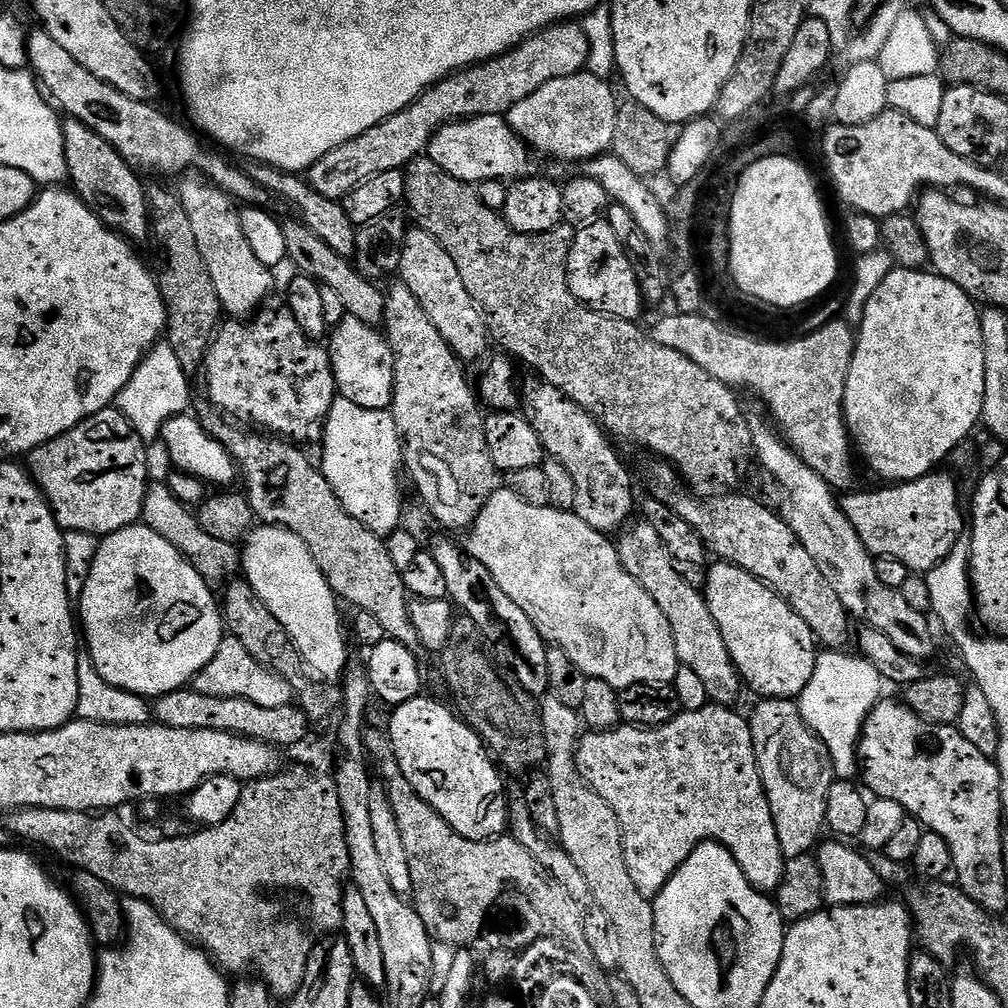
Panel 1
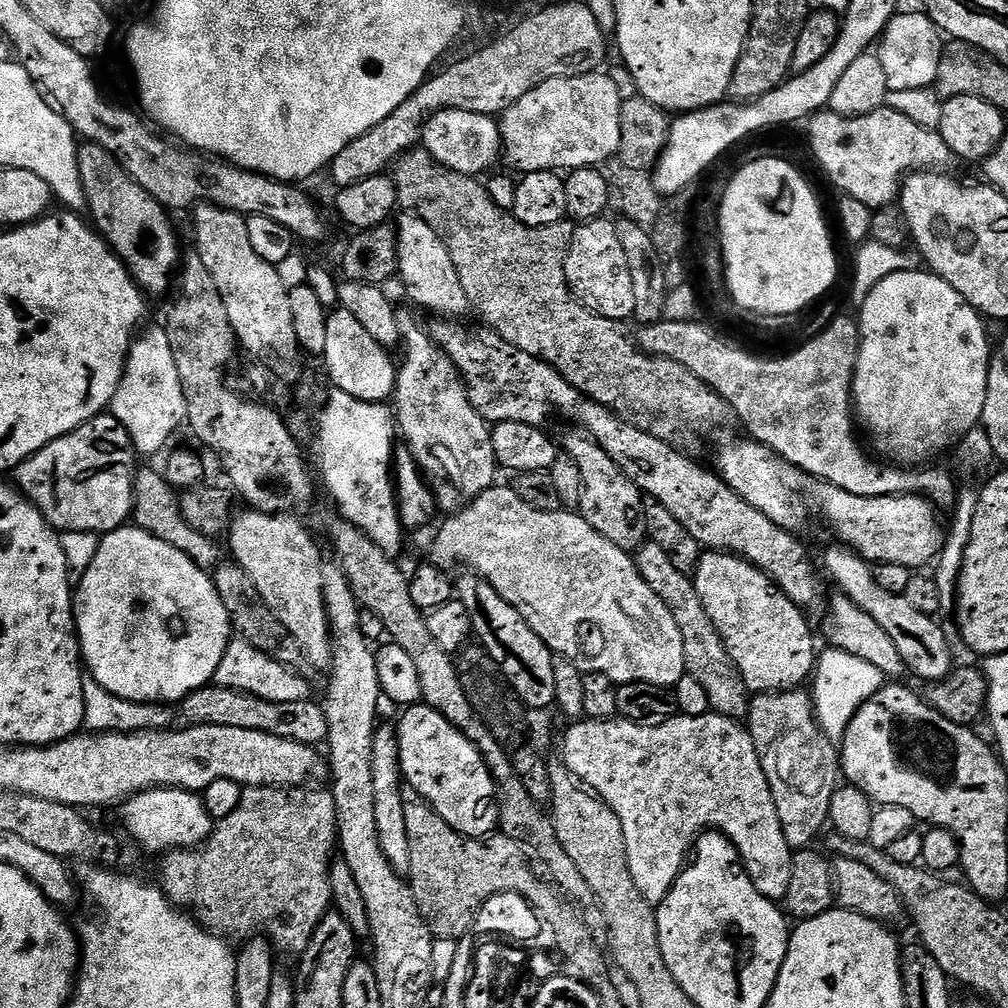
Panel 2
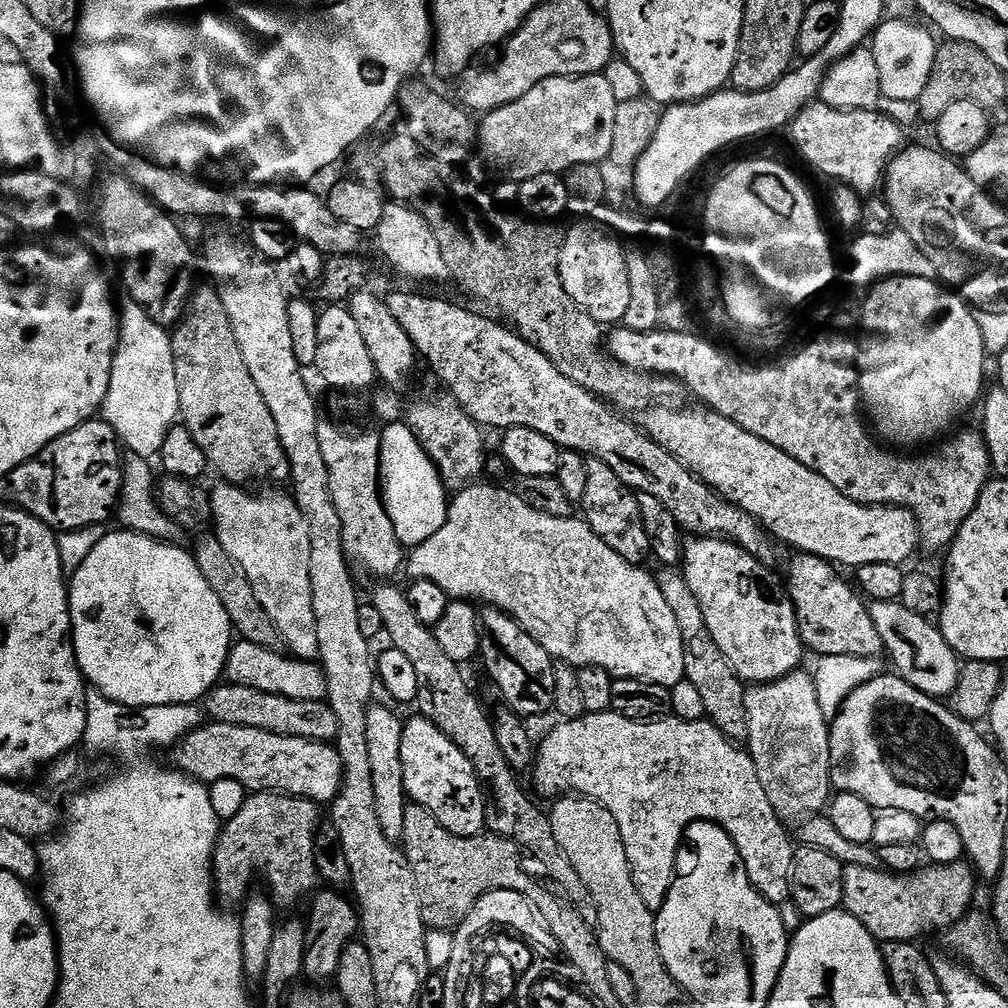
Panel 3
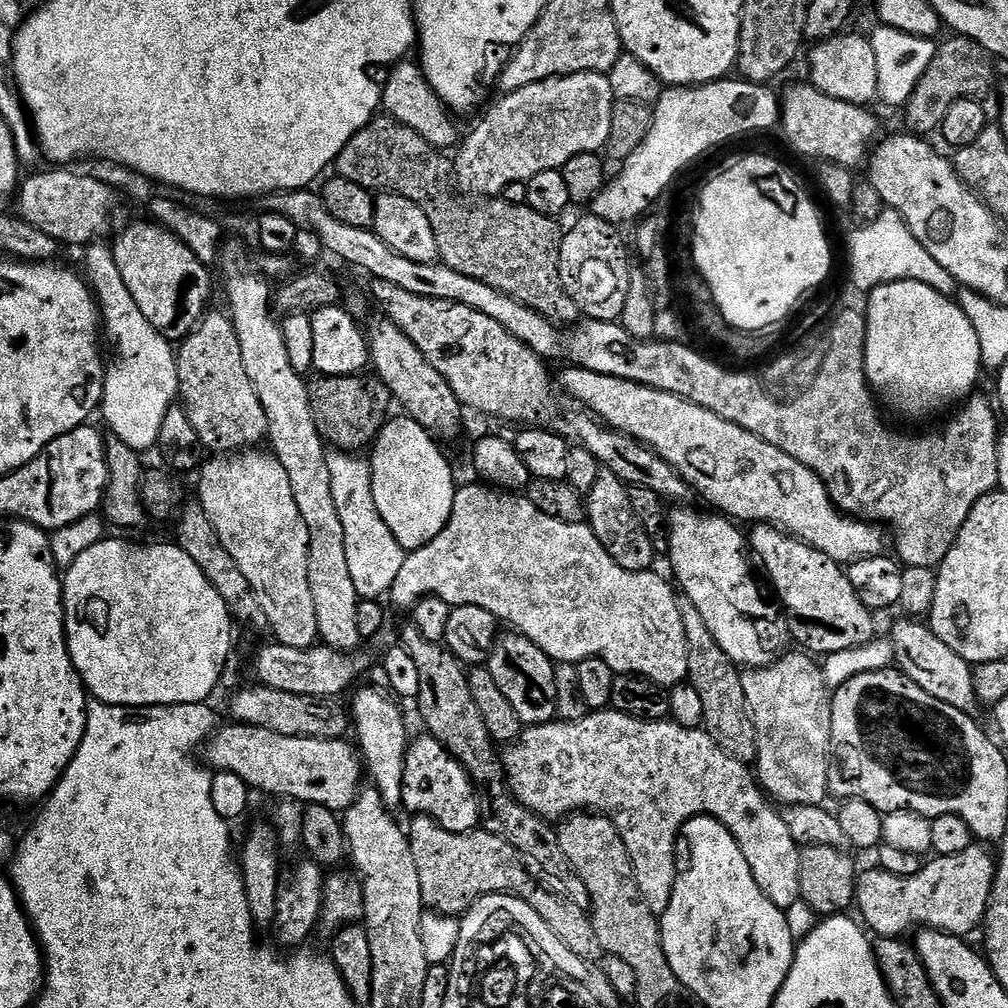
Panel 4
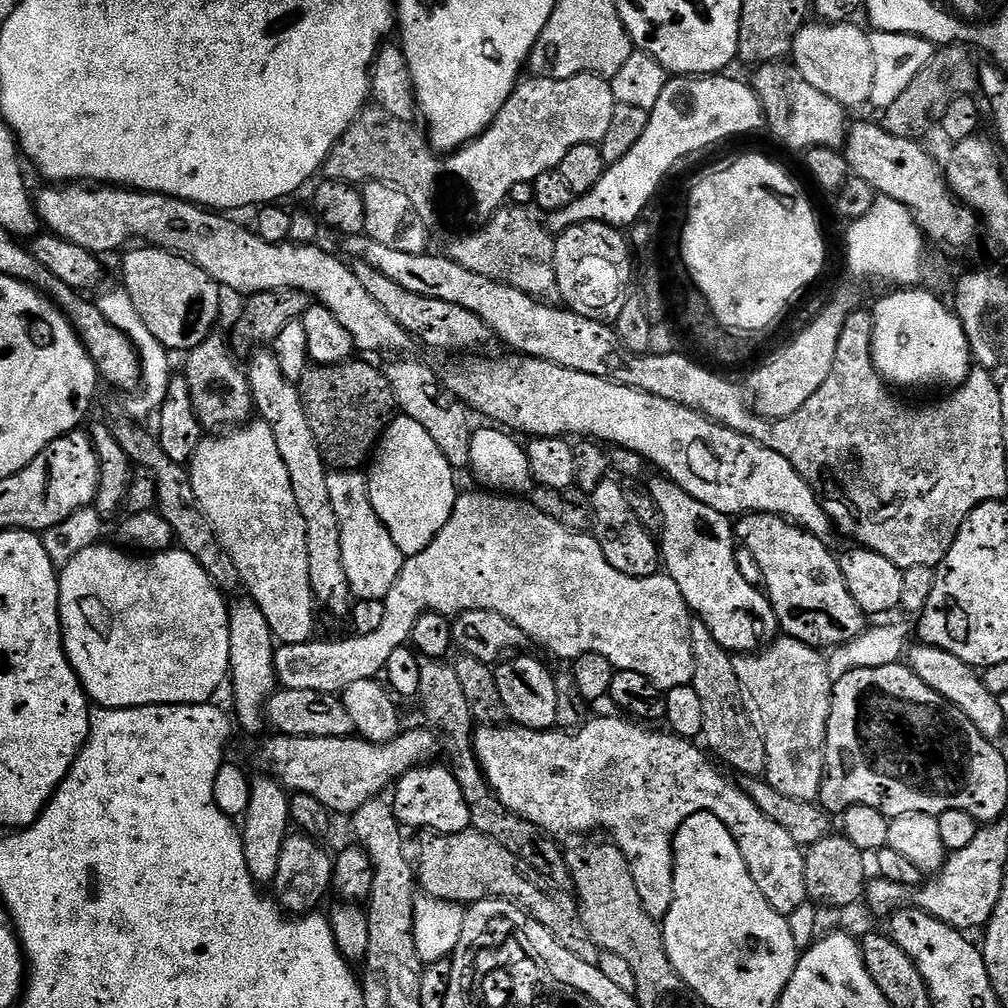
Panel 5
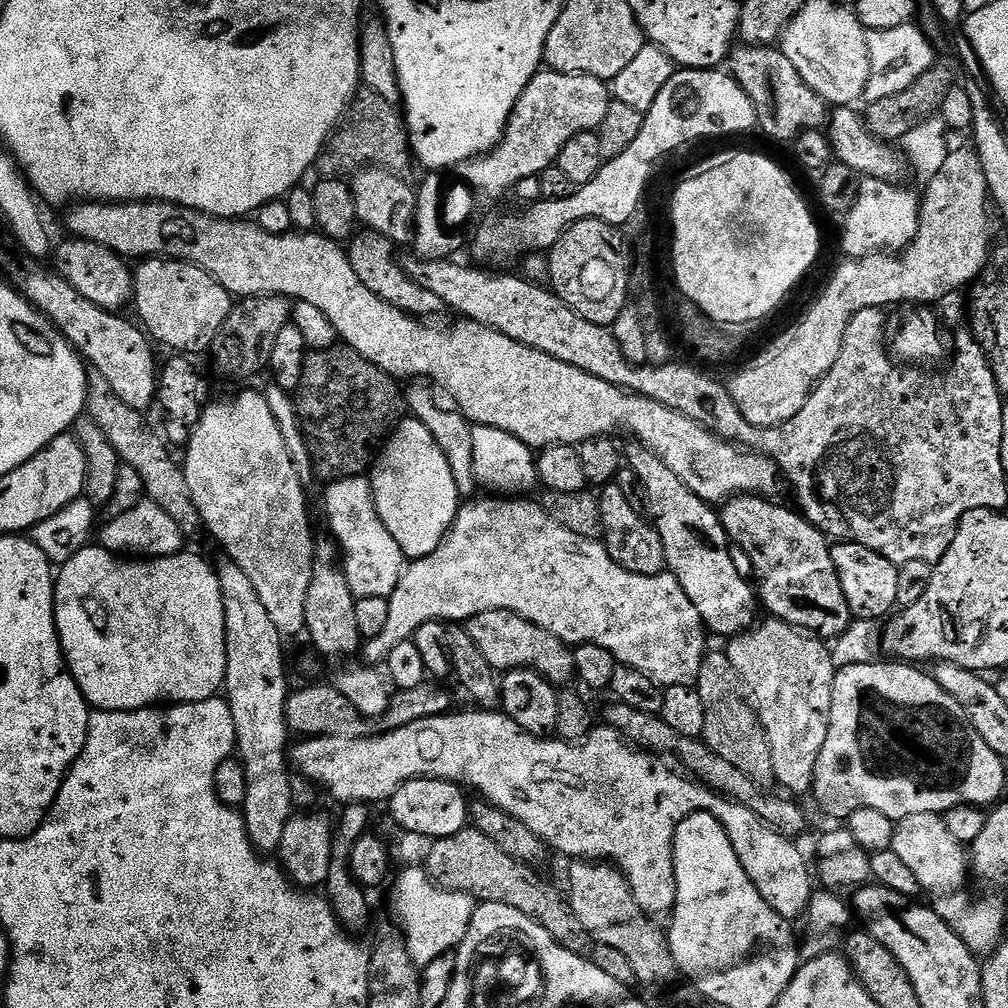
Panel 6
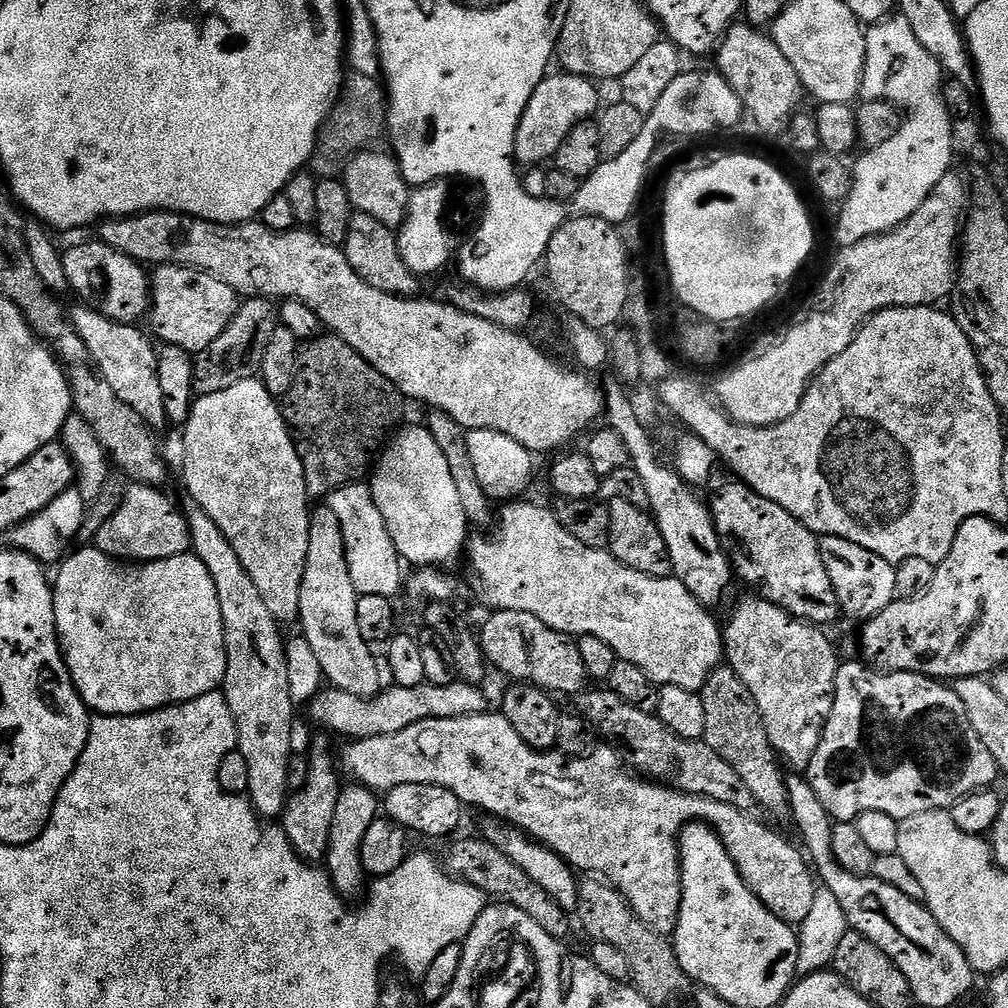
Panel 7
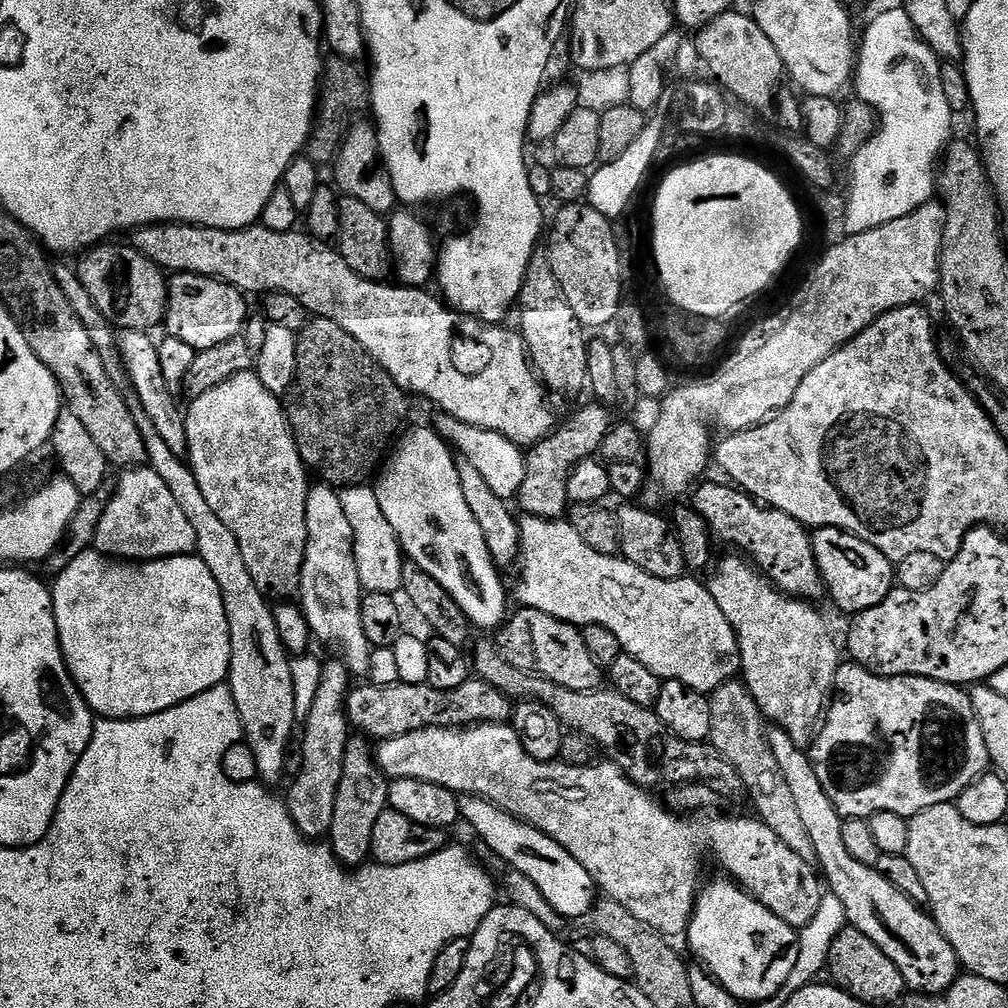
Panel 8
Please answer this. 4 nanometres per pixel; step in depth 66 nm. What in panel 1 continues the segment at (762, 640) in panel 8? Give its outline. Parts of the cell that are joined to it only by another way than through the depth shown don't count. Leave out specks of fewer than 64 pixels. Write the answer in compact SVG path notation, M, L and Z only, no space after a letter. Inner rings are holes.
M804 723L796 724L752 724L752 745L760 767L760 777L770 802L770 814L774 814L774 830L778 830L778 846L782 846L785 858L807 856L821 843L826 825L826 798L830 794L832 781L837 779L832 769L832 759L826 746Z

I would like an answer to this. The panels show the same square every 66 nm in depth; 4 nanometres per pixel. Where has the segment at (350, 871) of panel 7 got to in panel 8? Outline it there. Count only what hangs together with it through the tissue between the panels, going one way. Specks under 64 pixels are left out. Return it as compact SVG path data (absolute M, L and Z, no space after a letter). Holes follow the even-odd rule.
M364 738L349 739L342 766L342 782L338 782L338 798L334 802L334 822L327 834L336 859L349 870L359 868L372 855L370 838L374 835L378 817L388 807L389 783L388 777L376 767L373 745Z

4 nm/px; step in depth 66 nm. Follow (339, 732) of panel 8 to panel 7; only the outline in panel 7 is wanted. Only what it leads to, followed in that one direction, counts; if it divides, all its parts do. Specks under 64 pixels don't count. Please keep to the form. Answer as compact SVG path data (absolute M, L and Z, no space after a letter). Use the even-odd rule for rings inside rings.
M324 736L318 737L312 744L312 752L307 753L306 786L289 795L282 817L282 831L288 839L288 844L302 860L309 862L323 861L325 854L328 853L330 826L334 826L334 810L338 807L342 787L342 772L338 767L337 757L334 752L332 756L332 748L327 740L329 737Z

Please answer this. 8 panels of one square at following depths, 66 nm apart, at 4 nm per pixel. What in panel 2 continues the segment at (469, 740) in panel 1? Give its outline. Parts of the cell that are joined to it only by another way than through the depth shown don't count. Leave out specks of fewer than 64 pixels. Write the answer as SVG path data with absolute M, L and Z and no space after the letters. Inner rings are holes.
M417 702L405 707L400 724L395 725L400 751L400 774L407 787L418 790L427 804L456 832L473 838L487 838L497 831L500 823L500 805L496 795L496 783L477 748L455 728L447 718L429 704Z

